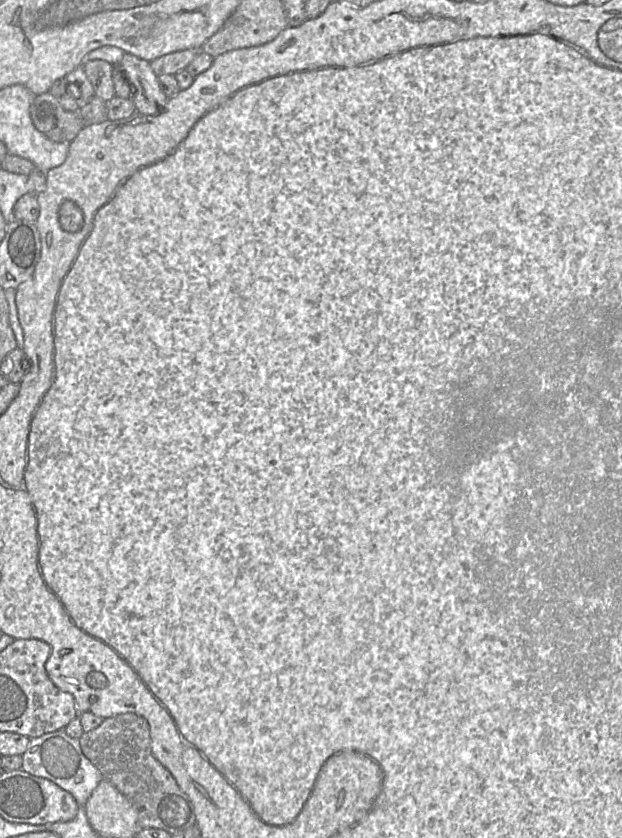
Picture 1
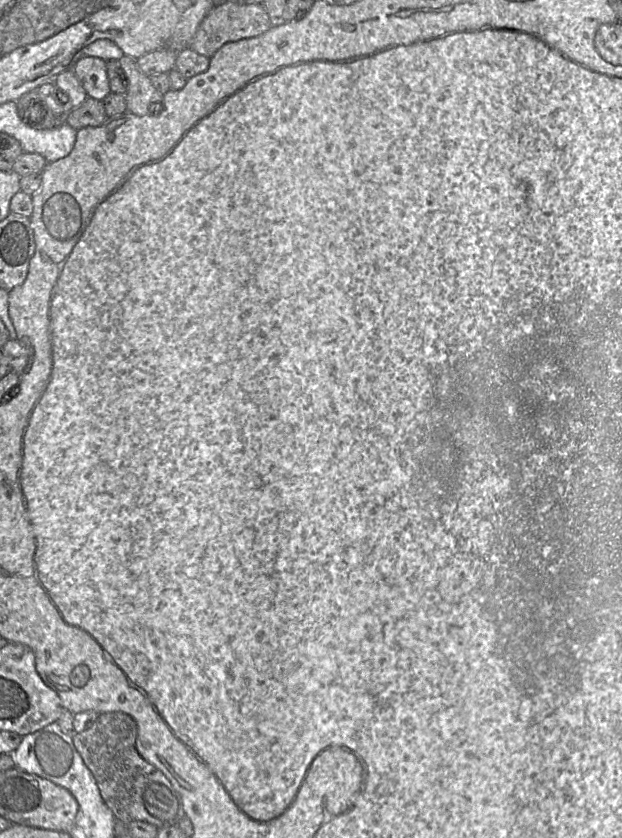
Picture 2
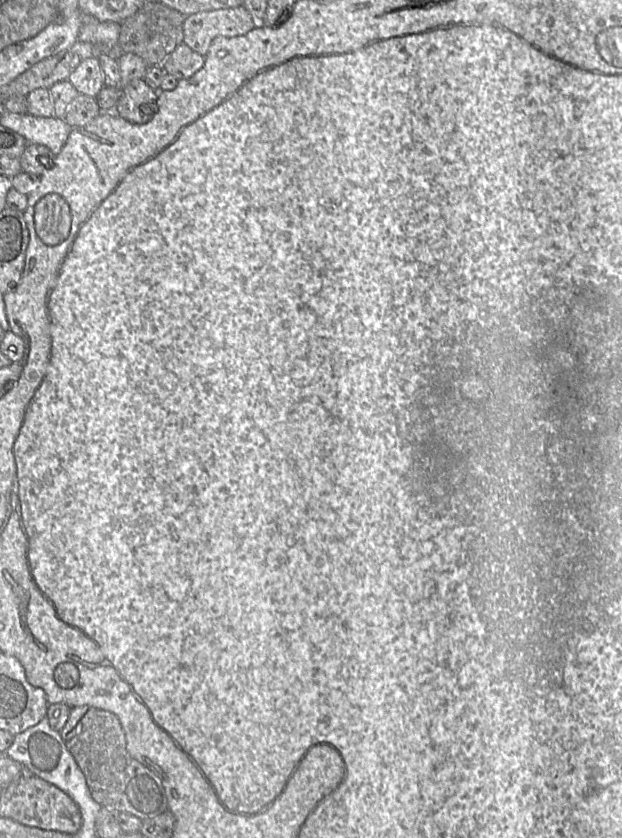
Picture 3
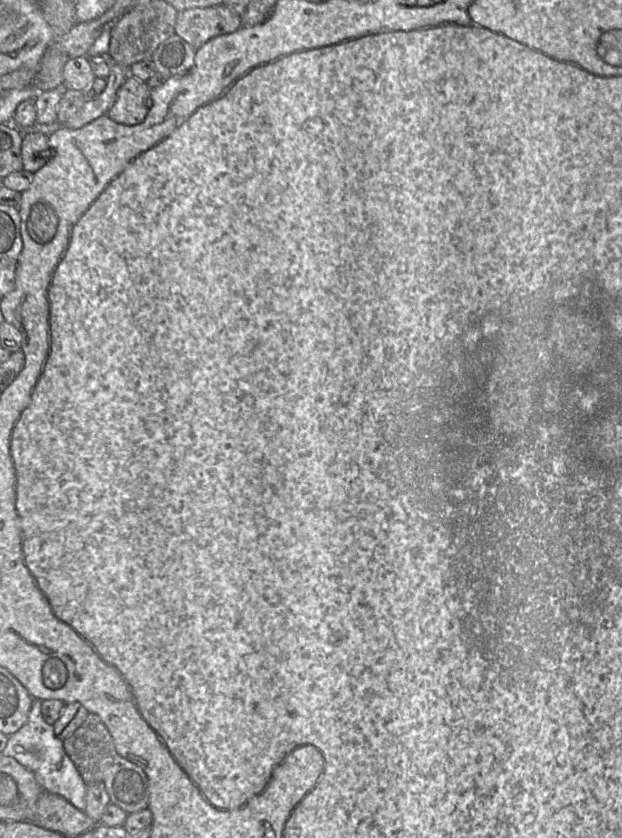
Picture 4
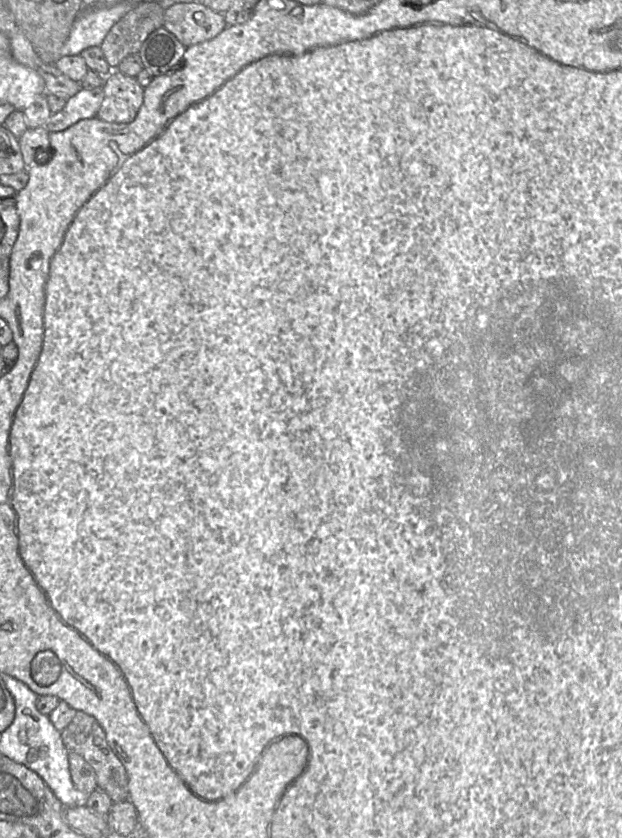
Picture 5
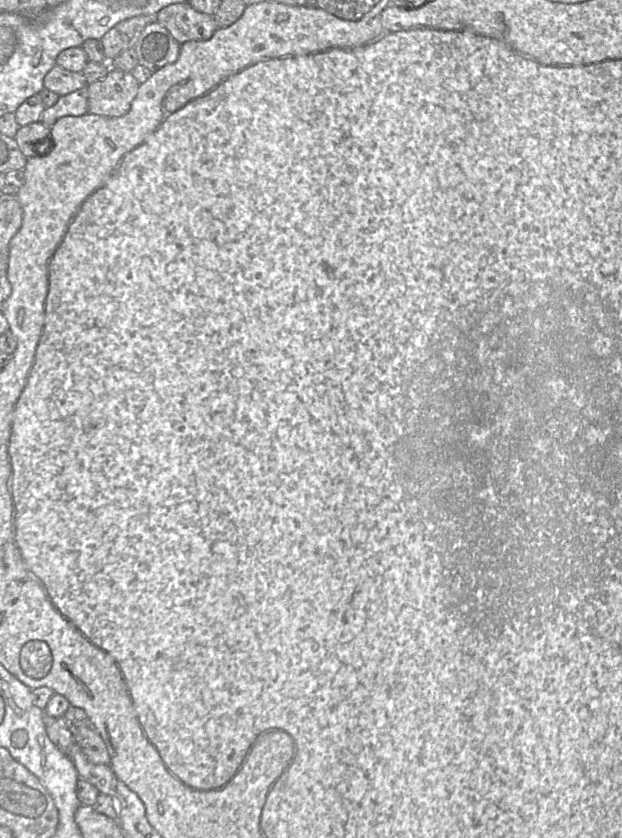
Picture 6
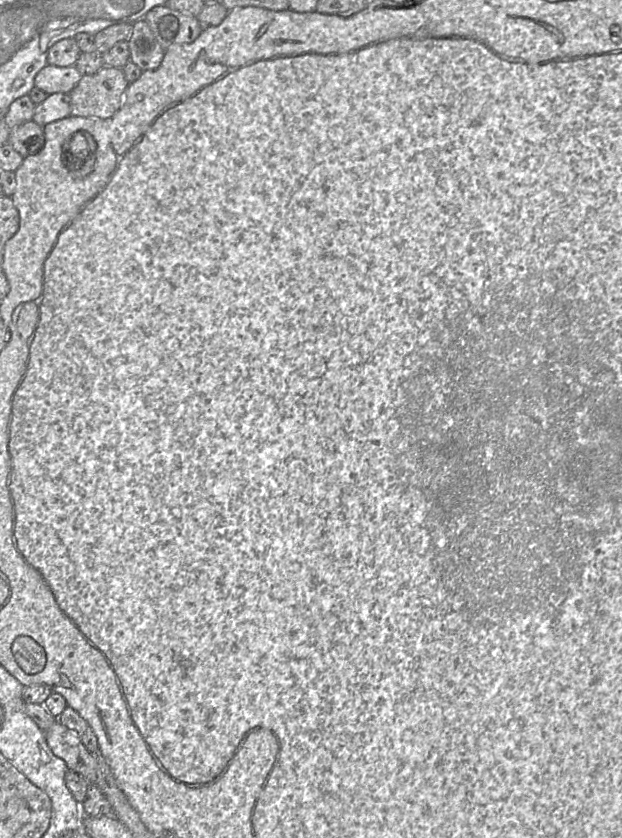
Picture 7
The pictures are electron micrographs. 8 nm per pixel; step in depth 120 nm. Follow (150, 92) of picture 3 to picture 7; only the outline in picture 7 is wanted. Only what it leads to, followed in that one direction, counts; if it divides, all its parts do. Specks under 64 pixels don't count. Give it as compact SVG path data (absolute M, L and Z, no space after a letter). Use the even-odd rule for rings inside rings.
M104 65L95 74L83 75L69 93L70 116L111 118L119 110L129 84L117 67Z

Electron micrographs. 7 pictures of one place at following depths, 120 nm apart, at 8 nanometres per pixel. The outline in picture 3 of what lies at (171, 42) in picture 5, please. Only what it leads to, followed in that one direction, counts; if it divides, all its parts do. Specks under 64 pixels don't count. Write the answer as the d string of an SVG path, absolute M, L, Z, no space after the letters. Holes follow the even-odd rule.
M181 43L163 61L164 71L178 80L190 78L199 71L205 63L205 57Z

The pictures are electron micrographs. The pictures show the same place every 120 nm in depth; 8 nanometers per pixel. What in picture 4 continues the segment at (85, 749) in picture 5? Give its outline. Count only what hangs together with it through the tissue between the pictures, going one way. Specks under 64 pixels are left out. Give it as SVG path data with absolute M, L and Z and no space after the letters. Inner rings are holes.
M89 712L82 725L63 740L63 746L86 785L102 782L110 802L122 808L127 814L148 808L150 790L145 772L118 754L110 732L97 714Z

